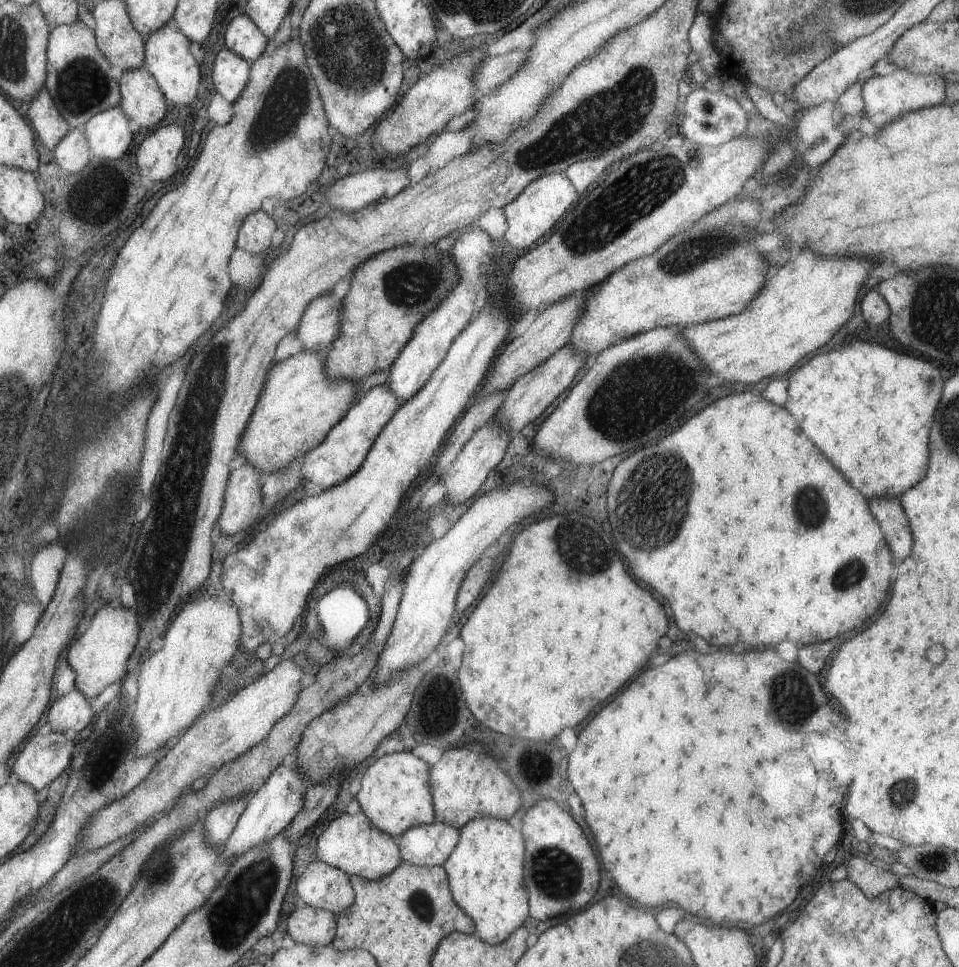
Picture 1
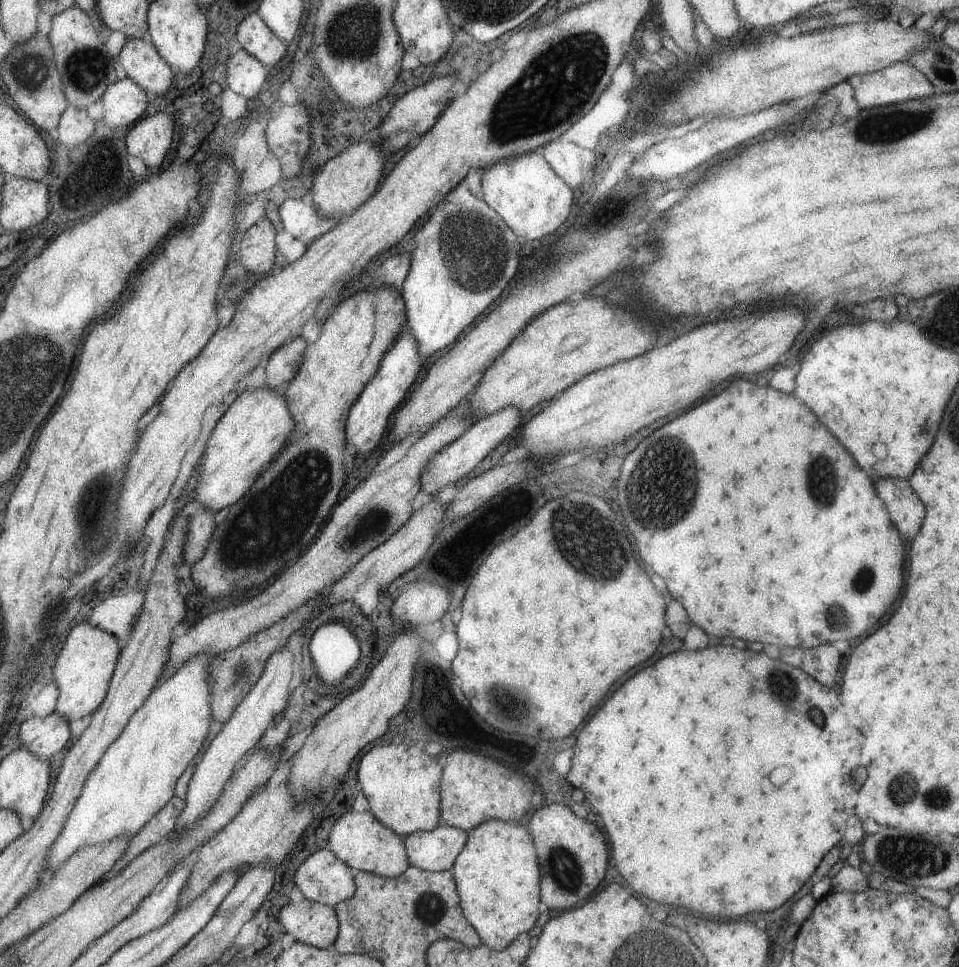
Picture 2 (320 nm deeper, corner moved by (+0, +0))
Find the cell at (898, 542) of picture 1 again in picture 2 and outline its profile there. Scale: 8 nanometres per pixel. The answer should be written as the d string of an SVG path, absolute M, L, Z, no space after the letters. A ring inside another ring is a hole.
M879 477L875 480L875 494L885 504L895 528L905 538L913 538L921 528L925 510L921 500L913 494L909 482L900 478Z

